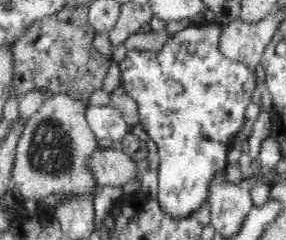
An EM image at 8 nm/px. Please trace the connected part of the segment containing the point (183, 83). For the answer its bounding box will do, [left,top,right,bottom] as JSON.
[119,22,256,220]

